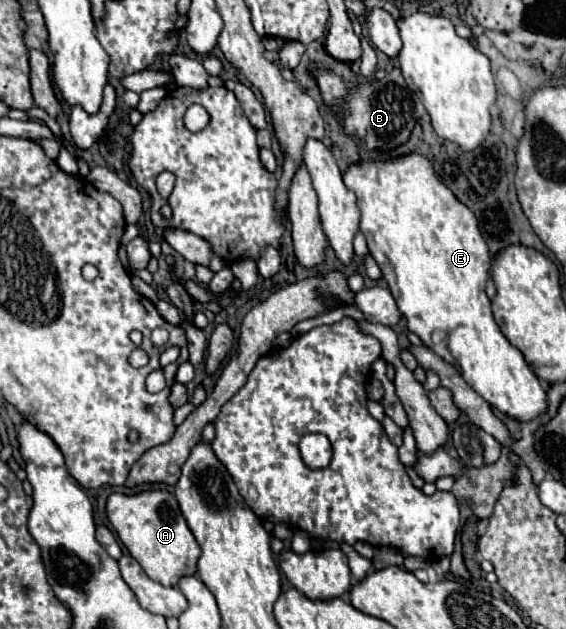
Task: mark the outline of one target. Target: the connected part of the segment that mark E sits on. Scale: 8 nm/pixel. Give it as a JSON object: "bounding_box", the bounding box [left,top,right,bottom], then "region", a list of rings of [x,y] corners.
{"bounding_box":[344,154,546,422],"region":[[[410,154],[410,156],[404,156],[404,158],[396,158],[396,160],[390,160],[390,162],[366,162],[366,164],[358,164],[358,166],[350,166],[348,172],[344,172],[344,184],[348,190],[352,190],[356,194],[356,204],[362,212],[362,220],[360,220],[360,230],[362,234],[366,236],[366,242],[368,242],[368,248],[370,248],[370,254],[372,258],[378,262],[382,274],[384,274],[384,280],[398,304],[398,310],[402,312],[402,316],[406,318],[408,322],[408,330],[414,332],[428,348],[432,348],[442,360],[446,362],[452,362],[454,366],[458,366],[458,370],[462,370],[462,378],[496,410],[500,410],[502,414],[518,420],[518,422],[530,422],[538,416],[542,416],[546,412],[546,392],[540,384],[540,380],[536,378],[536,374],[532,372],[532,368],[524,362],[524,356],[520,354],[518,348],[514,348],[506,336],[500,332],[494,316],[492,316],[492,306],[490,306],[490,298],[486,296],[486,280],[490,276],[490,252],[488,252],[488,246],[478,230],[478,222],[474,218],[474,214],[470,212],[470,208],[466,208],[440,180],[438,176],[434,176],[434,170],[432,170],[432,164],[428,158],[424,156],[418,156],[418,154]]]}

